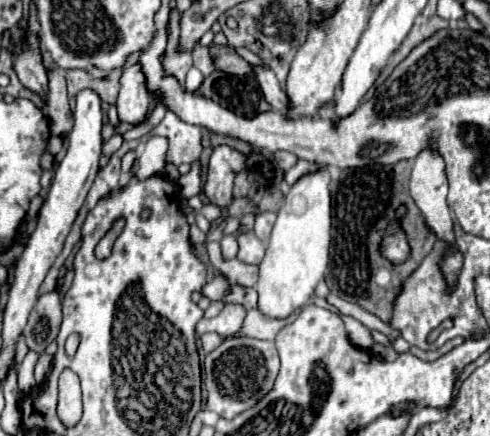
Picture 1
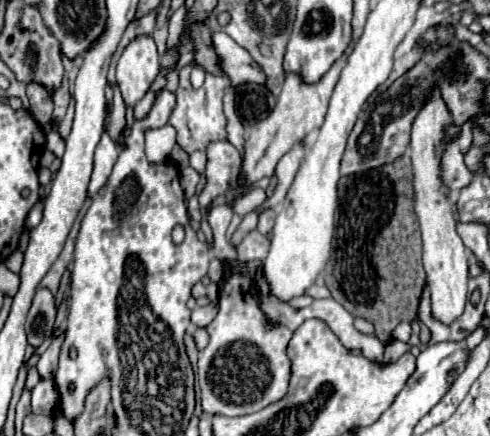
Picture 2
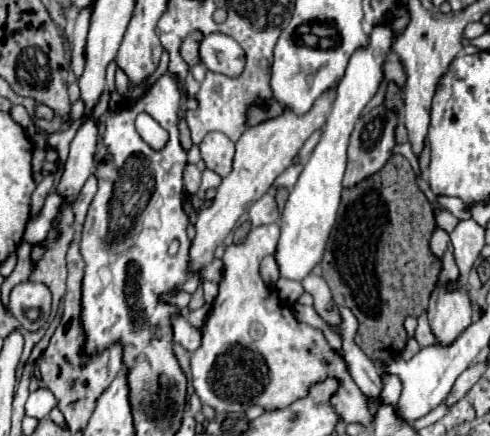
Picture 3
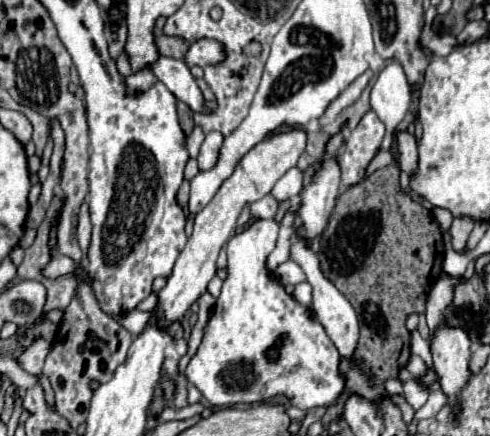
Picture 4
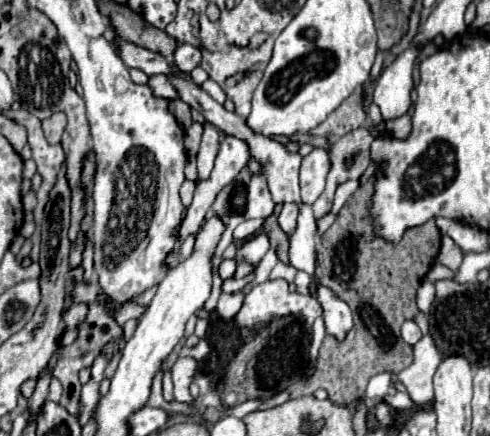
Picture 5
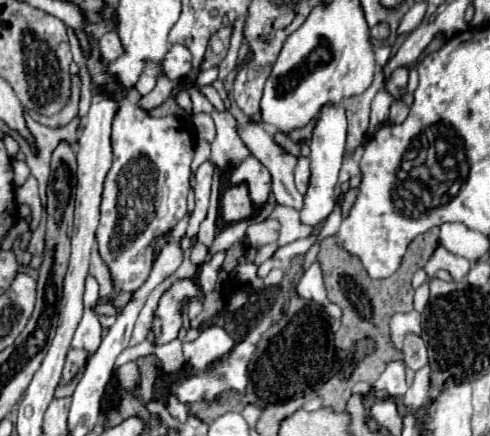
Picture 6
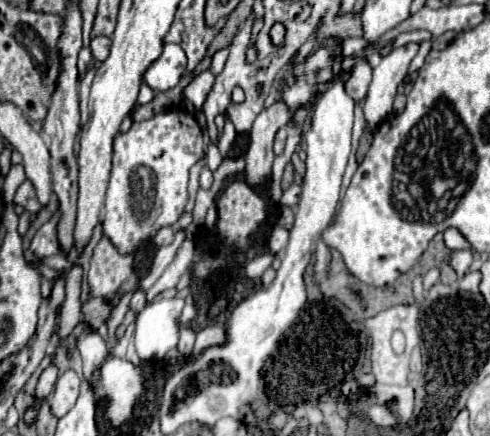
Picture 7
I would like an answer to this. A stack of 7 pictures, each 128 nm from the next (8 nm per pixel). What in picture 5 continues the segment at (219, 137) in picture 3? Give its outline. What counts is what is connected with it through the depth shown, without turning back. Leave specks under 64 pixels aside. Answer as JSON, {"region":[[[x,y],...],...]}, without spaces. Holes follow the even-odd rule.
{"region":[[[204,122],[202,126],[204,126],[204,134],[198,152],[198,182],[208,180],[218,154],[218,130],[210,122]]]}

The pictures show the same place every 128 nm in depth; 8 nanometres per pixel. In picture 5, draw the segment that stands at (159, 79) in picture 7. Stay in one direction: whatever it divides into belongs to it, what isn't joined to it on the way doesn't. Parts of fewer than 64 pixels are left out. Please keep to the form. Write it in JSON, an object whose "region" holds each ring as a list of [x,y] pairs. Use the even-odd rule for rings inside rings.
{"region":[[[178,44],[174,52],[174,64],[178,66],[180,72],[192,72],[200,64],[200,50],[192,44]]]}

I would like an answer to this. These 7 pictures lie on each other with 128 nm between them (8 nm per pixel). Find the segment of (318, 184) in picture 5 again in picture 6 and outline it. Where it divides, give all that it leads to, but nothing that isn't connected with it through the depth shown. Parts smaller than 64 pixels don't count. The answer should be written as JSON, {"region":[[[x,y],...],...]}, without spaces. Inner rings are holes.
{"region":[[[300,158],[294,170],[294,178],[296,178],[296,188],[304,194],[306,186],[308,186],[308,158]]]}

